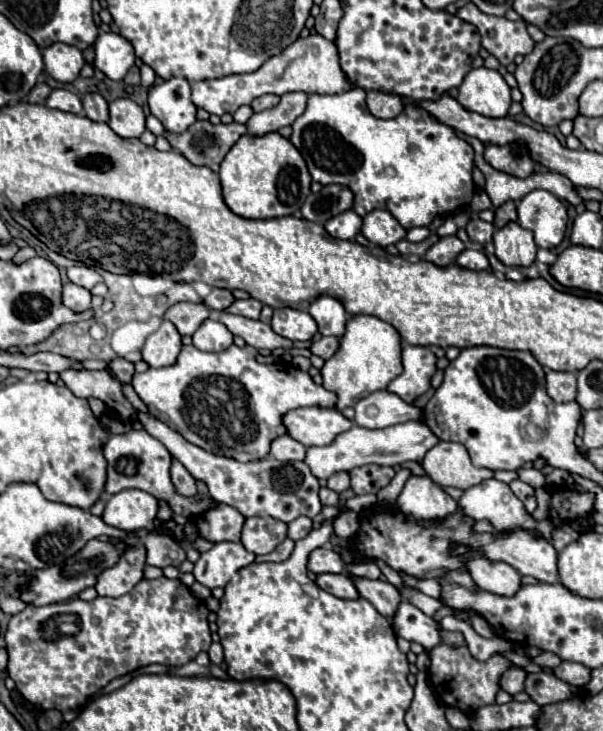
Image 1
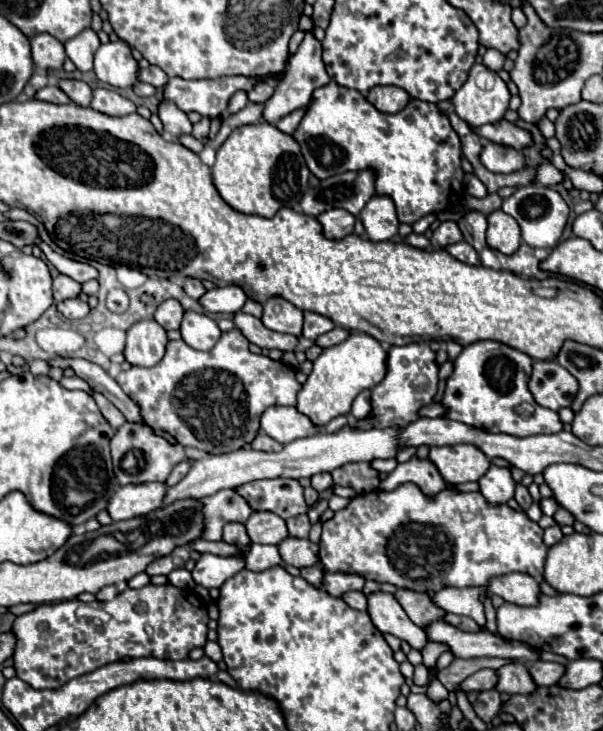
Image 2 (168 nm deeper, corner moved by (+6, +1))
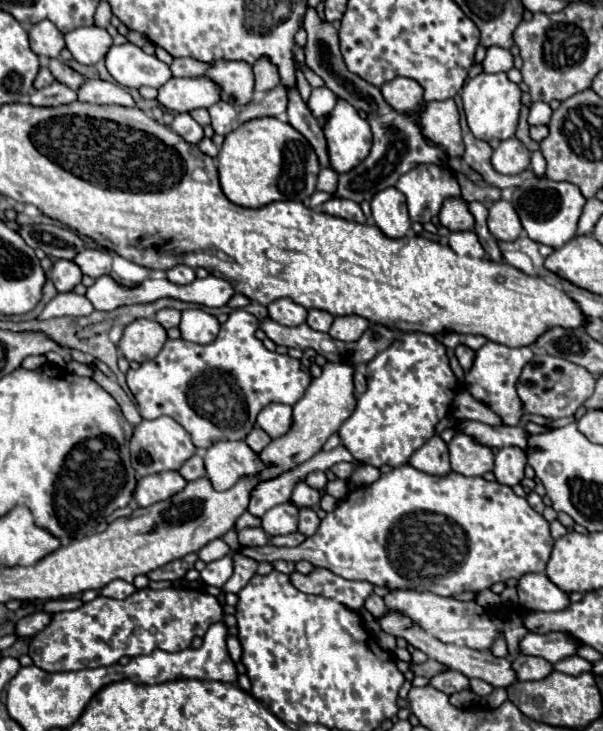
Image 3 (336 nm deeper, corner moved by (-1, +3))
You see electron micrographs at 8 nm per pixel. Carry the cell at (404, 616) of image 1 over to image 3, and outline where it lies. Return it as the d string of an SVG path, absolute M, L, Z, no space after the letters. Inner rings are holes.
M529 632L521 640L521 654L531 654L531 656L541 656L545 660L559 662L569 656L575 656L579 648L579 642L563 632L547 632L547 634L535 634Z

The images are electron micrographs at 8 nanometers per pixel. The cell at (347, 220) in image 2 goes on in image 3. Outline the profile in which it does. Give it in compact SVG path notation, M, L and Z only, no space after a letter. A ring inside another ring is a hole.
M327 200L321 208L325 208L323 212L331 214L331 216L339 216L345 220L355 220L355 222L365 222L365 214L361 210L361 206L353 200Z

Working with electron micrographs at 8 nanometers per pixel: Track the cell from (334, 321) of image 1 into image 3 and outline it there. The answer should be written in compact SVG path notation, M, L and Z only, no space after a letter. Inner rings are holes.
M309 310L309 316L307 316L307 324L313 328L313 330L319 330L319 332L327 332L333 324L333 316L325 310Z

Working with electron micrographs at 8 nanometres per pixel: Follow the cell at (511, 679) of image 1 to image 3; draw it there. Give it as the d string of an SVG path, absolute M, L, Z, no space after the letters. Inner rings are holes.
M443 670L437 676L433 676L429 680L429 684L445 694L453 694L459 690L467 690L469 688L469 678L463 676L461 672L453 672L453 670Z

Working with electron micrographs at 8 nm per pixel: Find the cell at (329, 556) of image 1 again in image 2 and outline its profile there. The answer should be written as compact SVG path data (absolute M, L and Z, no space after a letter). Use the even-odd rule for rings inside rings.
M286 538L284 542L278 544L280 556L286 564L292 564L296 568L308 568L320 562L320 548L318 544L310 540L300 540L300 538Z

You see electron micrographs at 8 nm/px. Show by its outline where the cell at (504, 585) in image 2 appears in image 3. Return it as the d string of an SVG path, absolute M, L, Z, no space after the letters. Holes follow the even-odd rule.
M525 574L519 580L519 602L535 612L559 612L571 602L567 592L557 588L545 574Z

